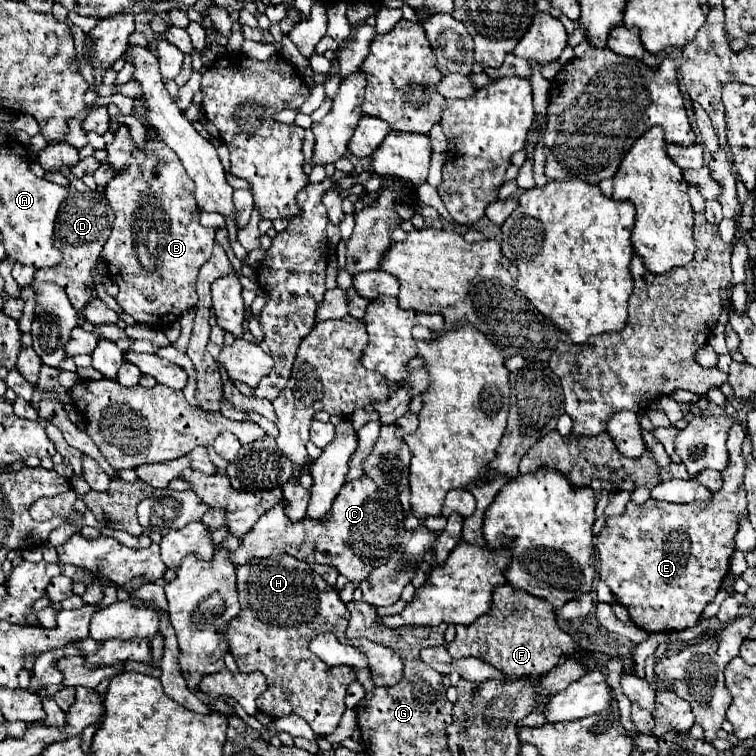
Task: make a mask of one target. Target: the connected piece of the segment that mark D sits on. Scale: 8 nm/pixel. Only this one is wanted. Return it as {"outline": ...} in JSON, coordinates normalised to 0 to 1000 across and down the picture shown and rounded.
{"outline":[[[101,234],[93,237],[93,247],[87,253],[90,253],[87,266],[82,266],[82,276],[77,279],[74,308],[71,308],[74,324],[82,332],[85,343],[71,356],[48,358],[48,369],[77,374],[87,385],[95,406],[108,411],[114,406],[114,401],[119,398],[119,393],[122,393],[122,364],[119,364],[119,358],[127,351],[127,345],[132,343],[135,327],[138,327],[140,316],[146,313],[148,295],[151,295],[151,282],[138,269],[138,263],[135,263],[138,258],[132,258],[130,253],[116,250]]]}

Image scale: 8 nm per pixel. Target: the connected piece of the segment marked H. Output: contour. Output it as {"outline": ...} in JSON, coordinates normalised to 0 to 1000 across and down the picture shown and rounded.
{"outline":[[[384,734],[336,739],[328,747],[312,750],[312,761],[315,761],[315,790],[320,806],[304,821],[304,832],[299,832],[299,843],[304,848],[304,864],[310,866],[317,888],[344,888],[357,901],[354,911],[341,922],[339,930],[341,938],[354,943],[362,951],[376,948],[381,943],[392,943],[407,954],[407,959],[418,972],[429,975],[439,970],[447,962],[452,943],[458,940],[455,933],[458,911],[466,901],[471,901],[471,893],[463,882],[434,882],[429,874],[415,869],[407,853],[426,835],[442,837],[444,845],[455,853],[468,853],[466,845],[458,843],[458,827],[463,819],[458,800],[450,795],[442,776],[437,776],[421,758],[415,758],[410,747]]]}

